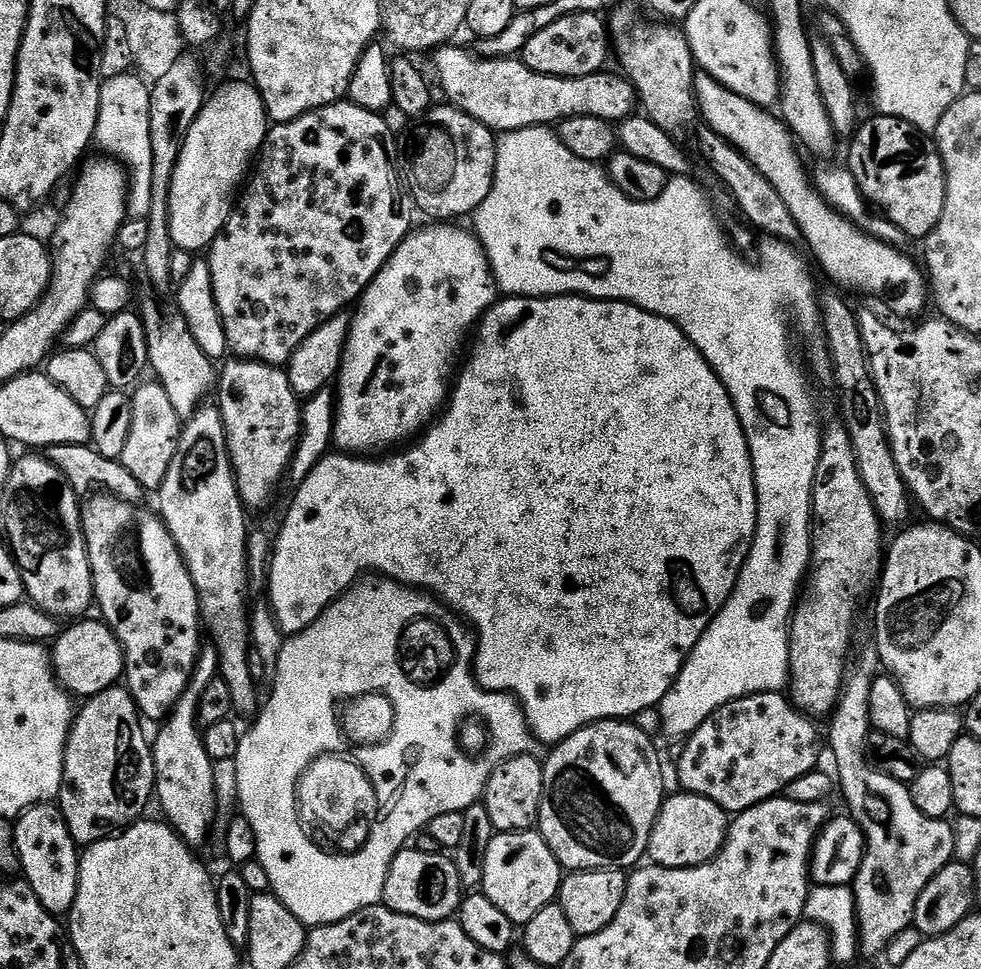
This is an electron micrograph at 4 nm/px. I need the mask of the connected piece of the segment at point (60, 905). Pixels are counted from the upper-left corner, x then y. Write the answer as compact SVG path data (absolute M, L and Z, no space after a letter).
M52 802L35 804L20 813L14 827L23 879L27 880L38 902L42 902L42 906L51 916L67 917L78 894L80 856L78 845L72 839L59 807Z

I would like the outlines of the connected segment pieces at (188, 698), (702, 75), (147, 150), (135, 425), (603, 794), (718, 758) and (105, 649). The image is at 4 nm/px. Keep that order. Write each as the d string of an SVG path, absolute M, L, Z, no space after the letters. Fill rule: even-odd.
M204 646L200 649L200 654L196 658L196 670L192 673L192 680L188 683L188 688L180 695L180 700L172 709L170 715L159 725L160 733L154 736L154 747L152 757L156 760L156 790L155 799L160 800L160 808L165 812L167 823L179 832L184 843L189 846L197 846L208 836L208 827L212 824L212 819L216 816L218 805L216 803L216 769L214 761L207 756L204 737L201 725L198 723L200 714L200 699L210 686L212 680L217 679L220 670L220 654L215 647Z
M703 70L696 73L696 103L699 115L708 123L707 127L718 133L723 140L729 140L750 163L772 181L772 185L789 207L790 214L794 214L794 222L798 222L803 243L808 243L824 267L825 274L833 280L829 281L837 289L861 288L872 296L892 292L892 308L900 316L918 312L924 303L929 303L930 288L926 283L925 273L921 269L919 272L915 262L910 257L903 256L897 245L869 236L858 225L851 224L841 212L835 210L829 211L828 224L820 220L821 201L808 197L817 195L816 185L810 172L804 169L804 164L800 161L801 149L783 119L775 120L768 113L771 111L734 94ZM780 180L800 180L801 188L796 189L794 185L783 184Z
M129 72L101 81L99 92L99 116L93 136L95 147L100 148L107 157L119 160L129 176L128 216L131 219L147 219L152 208L152 142L150 136L150 106L152 93L149 83Z
M159 382L141 383L131 393L132 421L130 422L130 438L126 438L126 450L122 450L119 461L145 490L159 490L162 482L166 482L166 470L170 470L170 462L174 462L174 454L180 445L182 421L170 402L170 394Z
M623 719L597 720L595 724L588 724L580 728L573 736L567 736L560 744L551 749L548 760L543 761L544 766L544 793L540 803L540 818L538 831L544 841L550 846L554 858L560 863L561 869L573 872L585 872L591 868L618 868L632 870L645 859L650 834L654 830L654 822L658 818L660 808L666 799L664 792L664 768L660 765L660 756L656 753L656 744L636 725L636 722L625 722Z
M756 692L753 696L743 696L734 702L730 702L726 706L722 706L718 710L714 710L714 714L710 714L710 718L706 718L706 722L702 722L702 726L698 726L698 730L687 737L684 753L680 756L680 785L679 787L686 792L692 792L696 796L702 798L710 798L710 802L714 802L725 812L729 814L739 814L750 810L754 806L761 804L763 800L770 800L779 797L785 789L790 786L798 778L802 778L808 772L817 771L818 764L816 759L820 756L820 744L822 748L822 736L816 733L816 728L811 719L805 716L787 695L780 692Z
M88 619L69 623L72 625L61 631L50 648L52 670L57 680L65 692L76 698L96 696L102 690L115 688L124 676L124 647L103 619Z

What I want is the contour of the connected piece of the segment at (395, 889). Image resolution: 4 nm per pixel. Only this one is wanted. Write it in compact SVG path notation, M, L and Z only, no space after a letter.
M408 846L398 853L386 878L383 905L398 914L423 920L447 920L457 915L462 899L460 875L455 859L440 852L421 852L419 847Z

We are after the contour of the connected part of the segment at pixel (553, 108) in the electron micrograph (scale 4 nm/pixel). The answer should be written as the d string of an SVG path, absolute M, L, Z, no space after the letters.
M444 46L435 53L436 76L449 105L472 116L478 122L497 133L514 132L518 128L533 126L556 126L561 120L575 116L597 116L609 122L623 122L638 108L636 88L623 75L611 76L608 70L601 70L595 76L562 78L550 74L538 74L530 70L520 58L485 58L479 54L471 56L464 48Z

